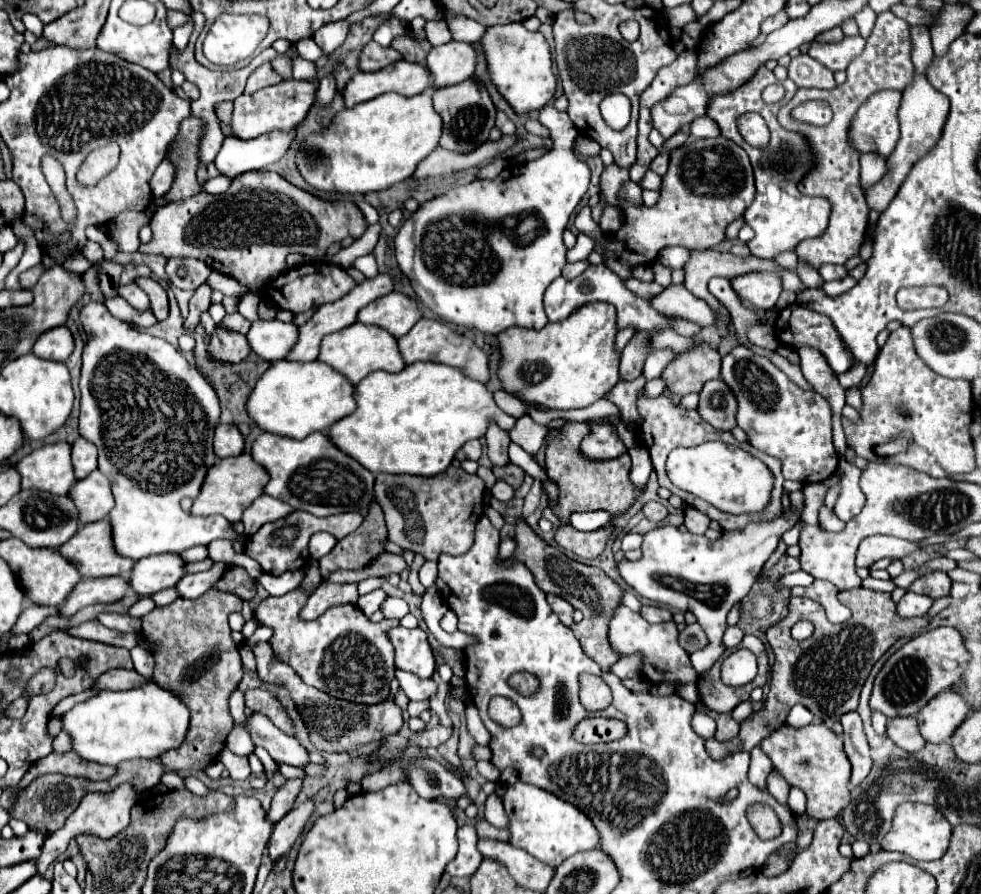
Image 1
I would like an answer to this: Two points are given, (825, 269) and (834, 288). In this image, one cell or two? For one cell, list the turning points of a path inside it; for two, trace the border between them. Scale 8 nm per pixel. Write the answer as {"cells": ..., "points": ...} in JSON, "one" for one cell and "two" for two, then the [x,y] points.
{"cells":"two","points":[[825,283],[833,282],[834,280],[842,280],[842,278],[845,278],[849,275]]}

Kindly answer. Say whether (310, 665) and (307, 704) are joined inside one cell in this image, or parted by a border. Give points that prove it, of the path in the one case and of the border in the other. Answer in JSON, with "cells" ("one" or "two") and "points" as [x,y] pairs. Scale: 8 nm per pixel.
{"cells":"two","points":[[268,641],[274,656],[284,664],[291,666],[293,671],[304,681],[304,684],[326,692],[326,694],[330,694],[334,698],[362,704]]}

